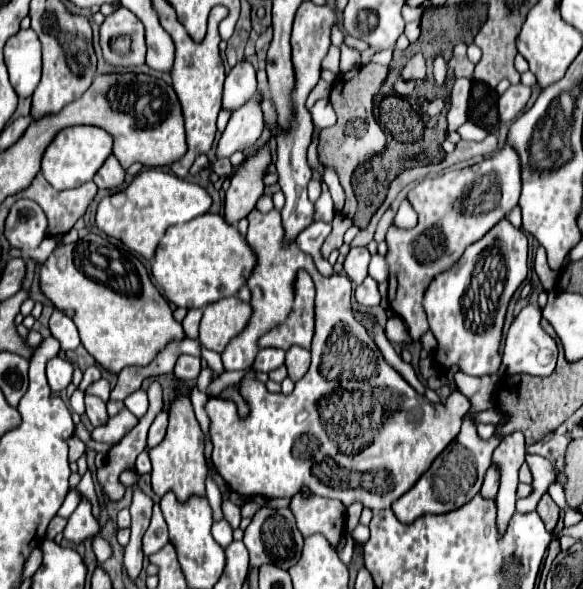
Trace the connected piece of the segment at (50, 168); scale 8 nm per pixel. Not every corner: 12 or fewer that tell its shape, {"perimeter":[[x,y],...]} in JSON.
{"perimeter":[[67,127],[41,171],[55,189],[95,177],[113,153],[101,127]]}

